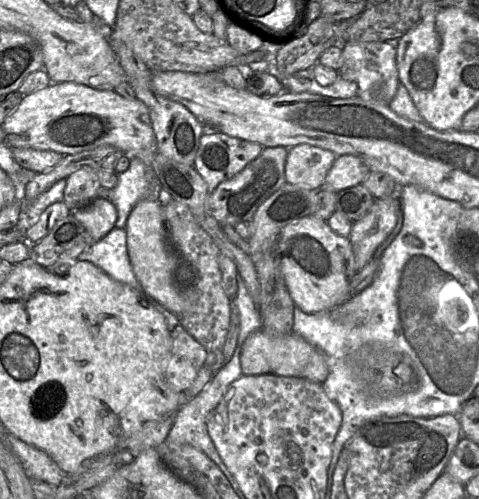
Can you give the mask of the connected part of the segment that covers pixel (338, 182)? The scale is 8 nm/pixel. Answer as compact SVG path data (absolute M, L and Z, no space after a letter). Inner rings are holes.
M355 155L337 156L321 188L339 192L361 184L370 174L364 161Z

